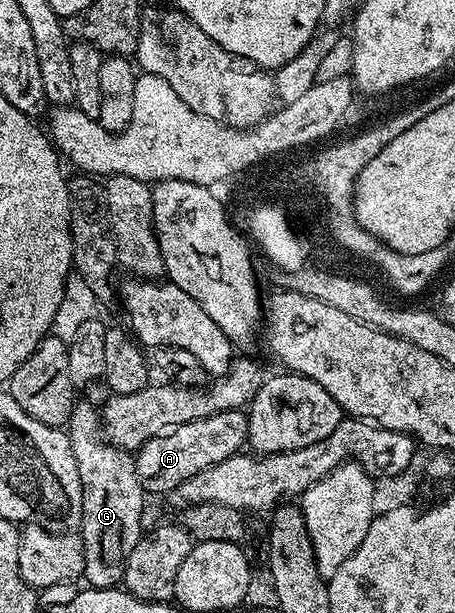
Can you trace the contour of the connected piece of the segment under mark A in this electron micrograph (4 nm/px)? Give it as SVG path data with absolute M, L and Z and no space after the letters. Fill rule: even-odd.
M243 410L223 411L205 419L183 423L165 431L163 435L155 435L150 441L146 441L140 446L140 450L134 455L136 472L140 482L144 484L145 492L164 491L164 493L171 493L178 485L182 485L182 481L194 477L194 473L218 465L230 458L231 455L237 454L245 446L247 438L248 417Z

